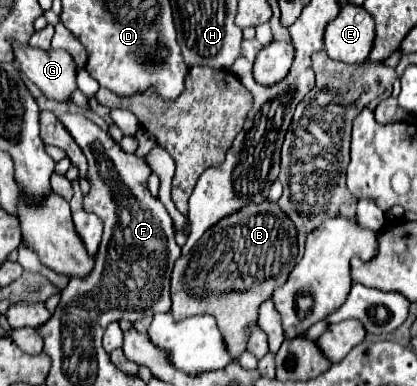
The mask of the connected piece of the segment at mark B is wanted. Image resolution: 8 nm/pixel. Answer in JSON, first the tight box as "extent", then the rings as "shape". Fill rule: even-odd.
{"extent":[170,200,296,360],"shape":[[[268,200],[250,204],[206,230],[194,248],[176,260],[172,270],[170,312],[176,320],[212,314],[228,354],[238,360],[246,350],[246,324],[258,318],[258,306],[272,296],[274,288],[288,280],[288,274],[296,264],[296,254],[296,228],[280,206]]]}

